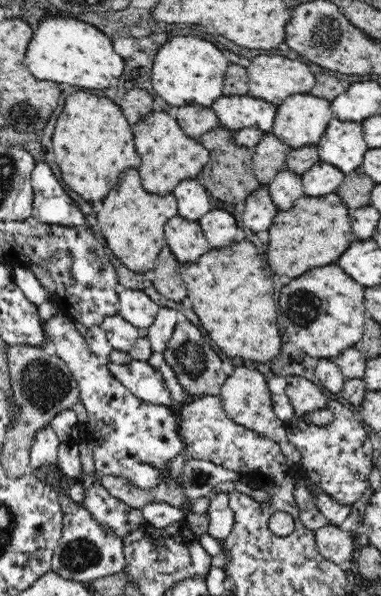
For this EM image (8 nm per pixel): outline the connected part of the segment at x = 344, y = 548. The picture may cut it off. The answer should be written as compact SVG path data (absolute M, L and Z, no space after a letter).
M337 525L322 526L314 531L315 542L322 556L340 566L352 565L356 536Z

